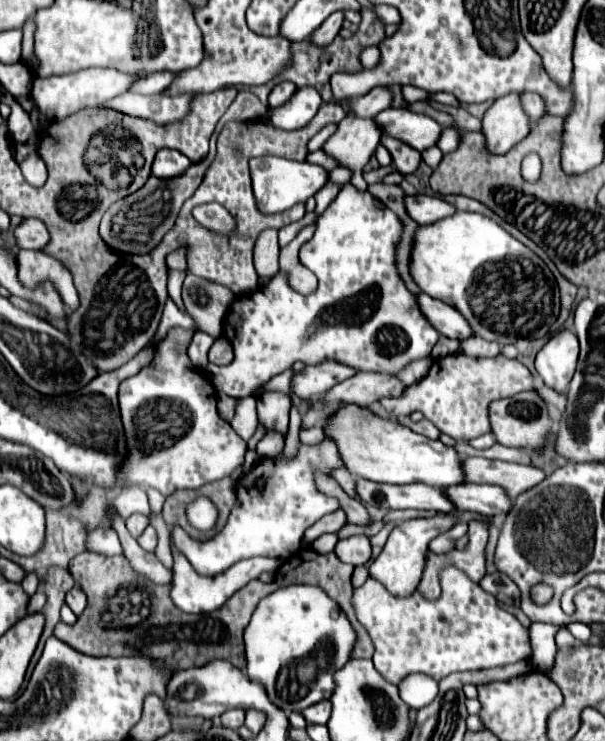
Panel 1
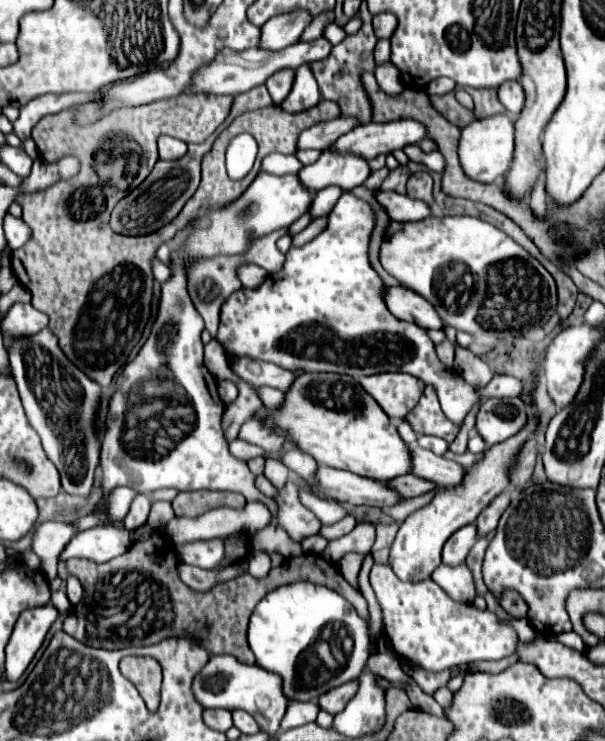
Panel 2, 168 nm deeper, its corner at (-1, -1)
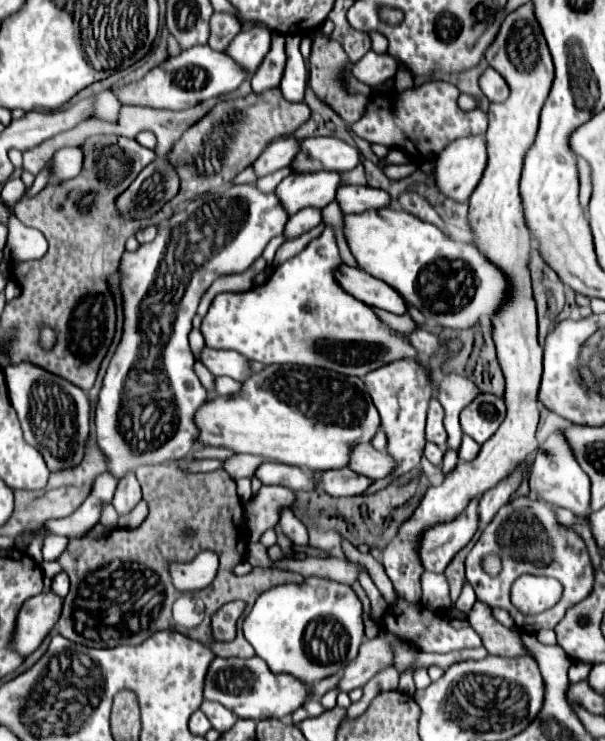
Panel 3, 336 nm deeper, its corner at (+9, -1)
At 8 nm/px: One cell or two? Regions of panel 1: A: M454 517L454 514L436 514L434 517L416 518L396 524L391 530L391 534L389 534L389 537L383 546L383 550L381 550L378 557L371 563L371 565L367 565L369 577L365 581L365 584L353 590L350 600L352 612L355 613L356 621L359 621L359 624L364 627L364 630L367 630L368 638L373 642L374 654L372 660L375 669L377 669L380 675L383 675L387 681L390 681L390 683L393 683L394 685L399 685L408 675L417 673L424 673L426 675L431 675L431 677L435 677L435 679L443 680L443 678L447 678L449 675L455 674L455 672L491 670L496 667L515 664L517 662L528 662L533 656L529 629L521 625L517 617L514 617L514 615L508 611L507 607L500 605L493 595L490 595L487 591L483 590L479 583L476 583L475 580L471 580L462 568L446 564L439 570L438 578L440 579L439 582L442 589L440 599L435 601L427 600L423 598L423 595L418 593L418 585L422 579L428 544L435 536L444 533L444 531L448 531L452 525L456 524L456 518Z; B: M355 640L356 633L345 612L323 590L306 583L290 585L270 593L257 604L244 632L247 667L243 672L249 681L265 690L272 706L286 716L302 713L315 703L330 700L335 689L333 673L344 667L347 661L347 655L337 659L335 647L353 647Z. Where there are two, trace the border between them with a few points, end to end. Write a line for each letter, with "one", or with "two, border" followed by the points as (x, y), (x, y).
A: two, border (369, 577), (395, 596), (408, 596), (414, 590), (417, 590)
B: one

